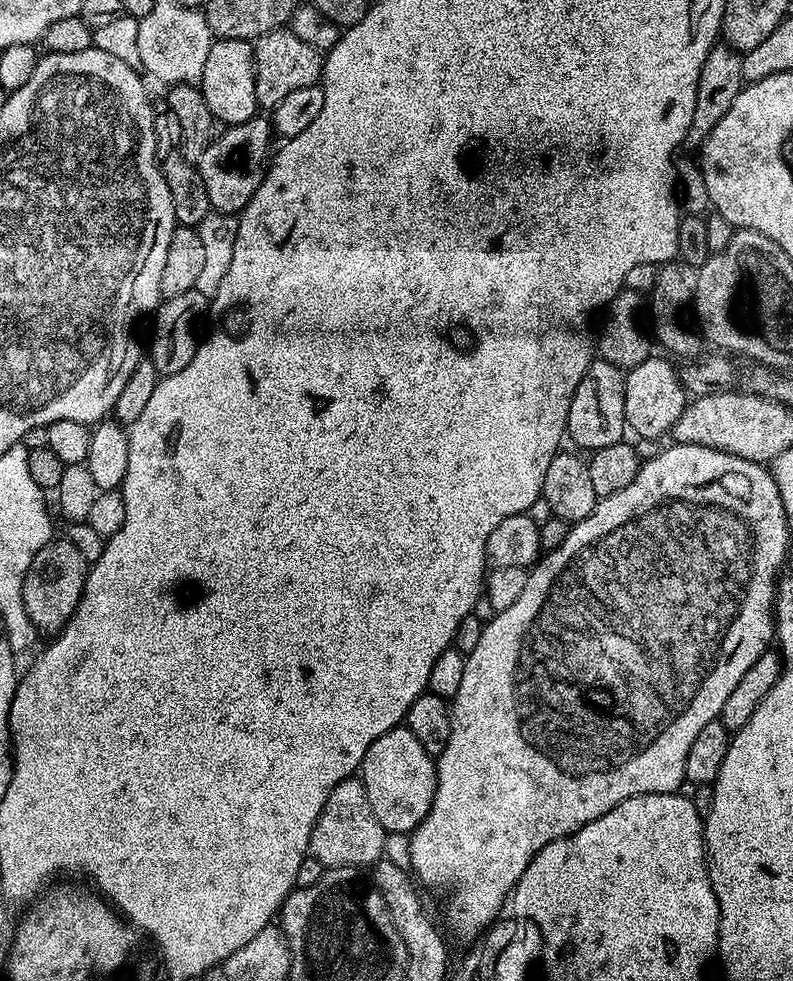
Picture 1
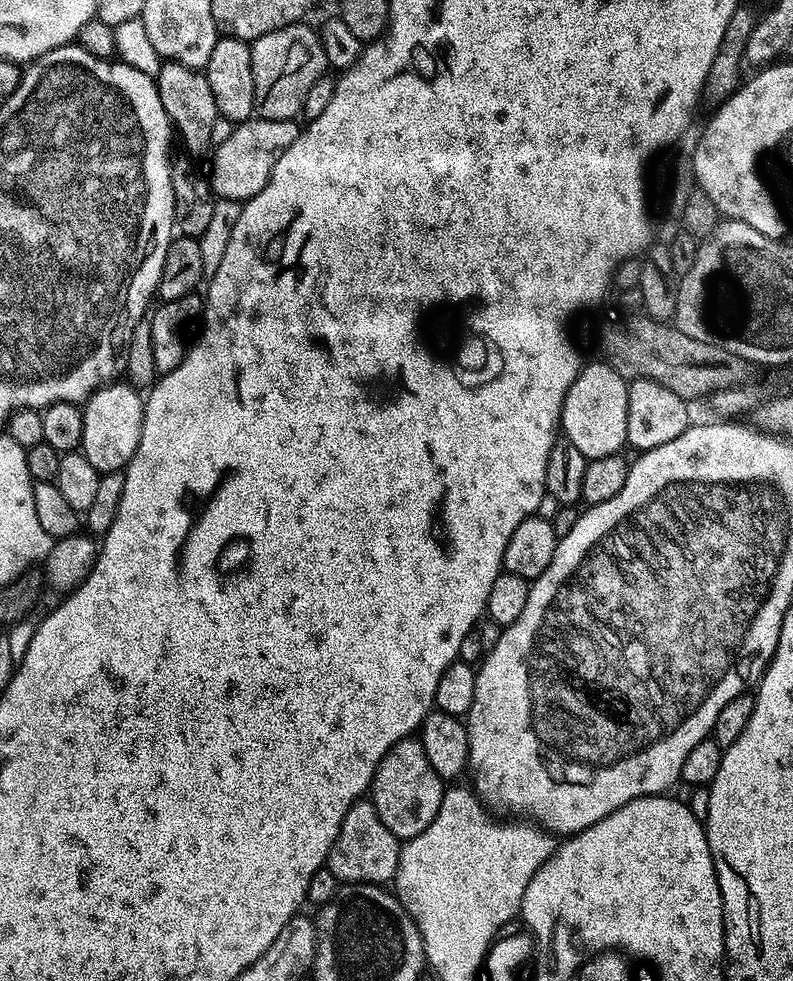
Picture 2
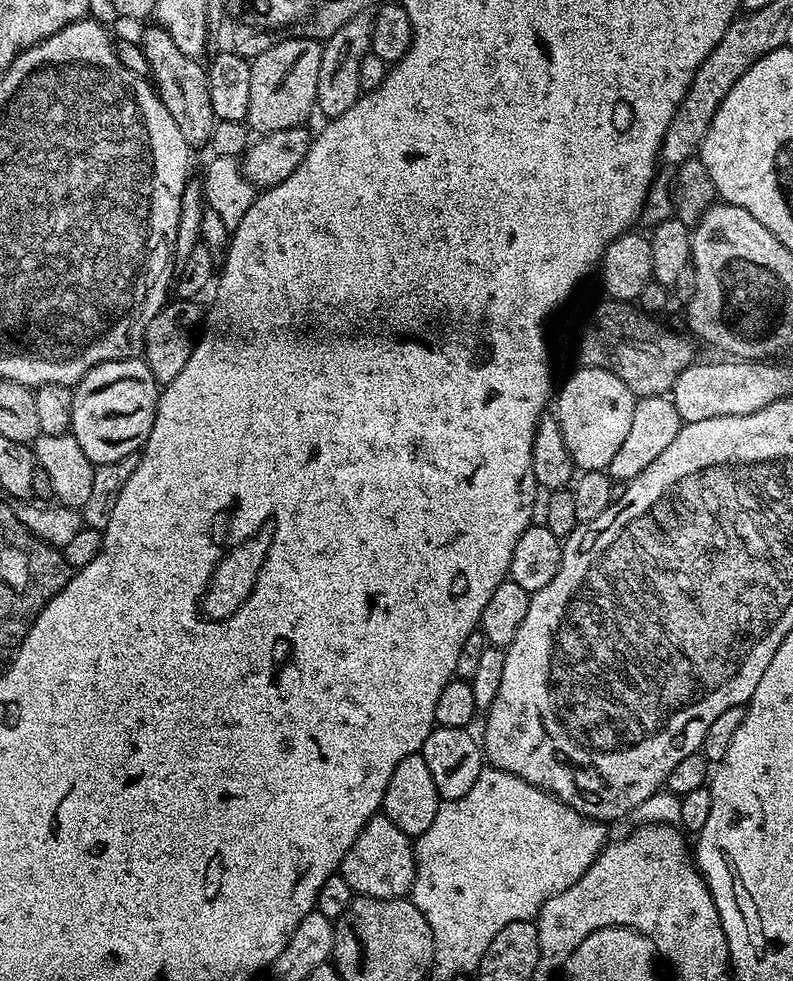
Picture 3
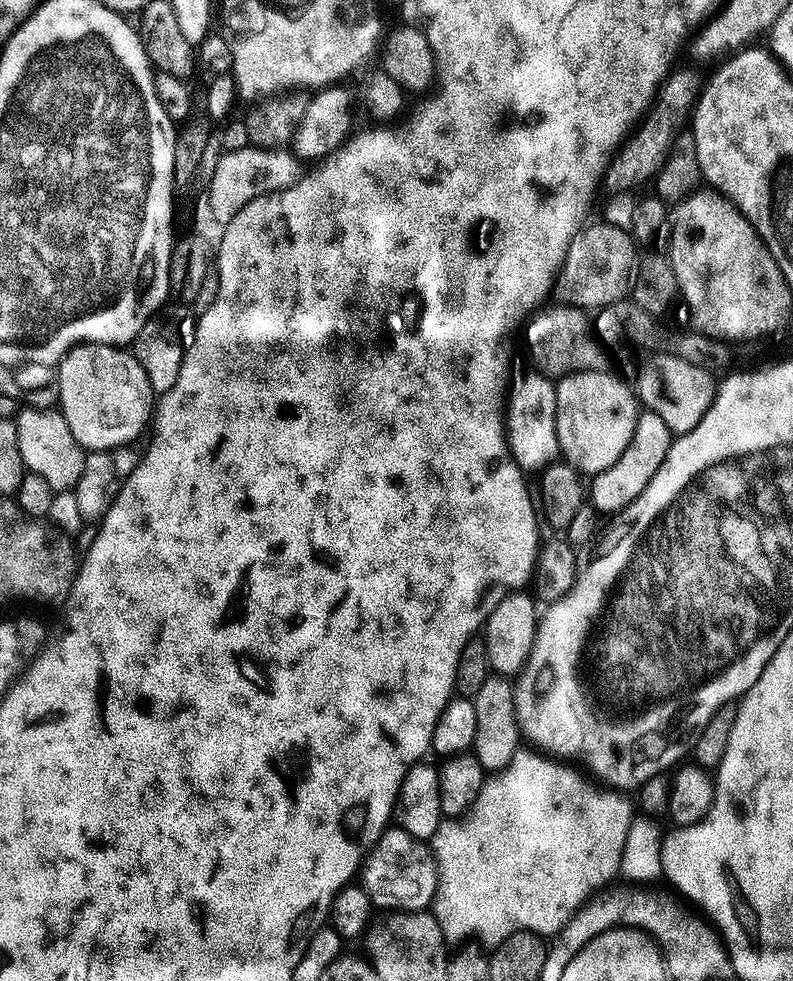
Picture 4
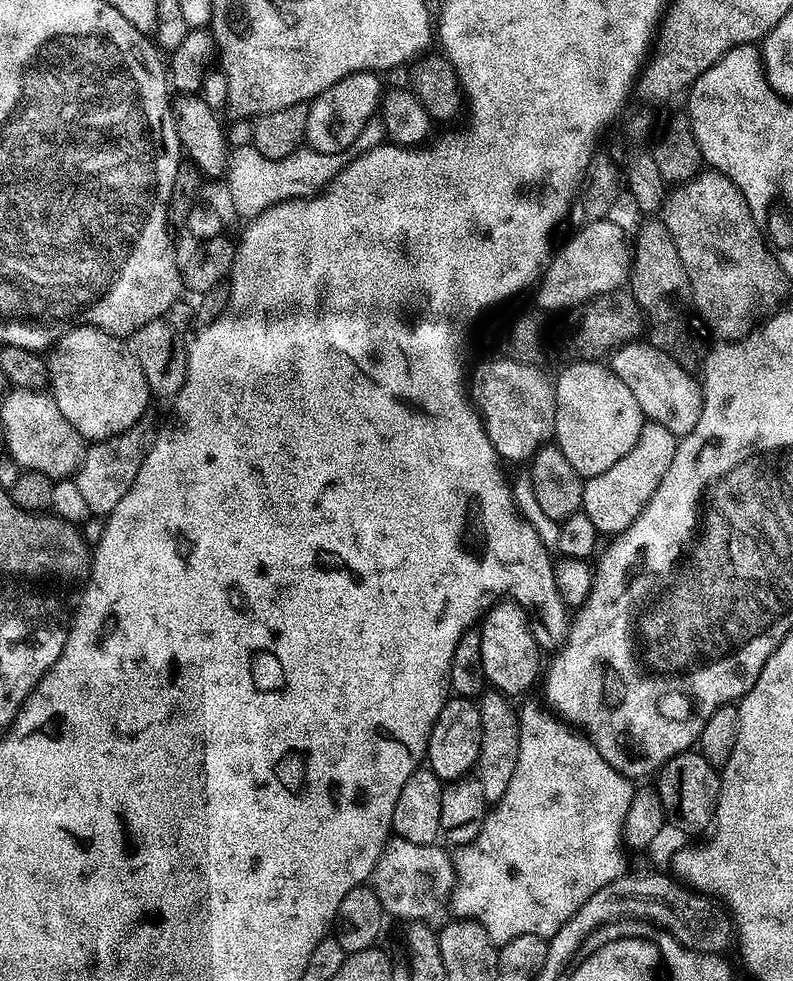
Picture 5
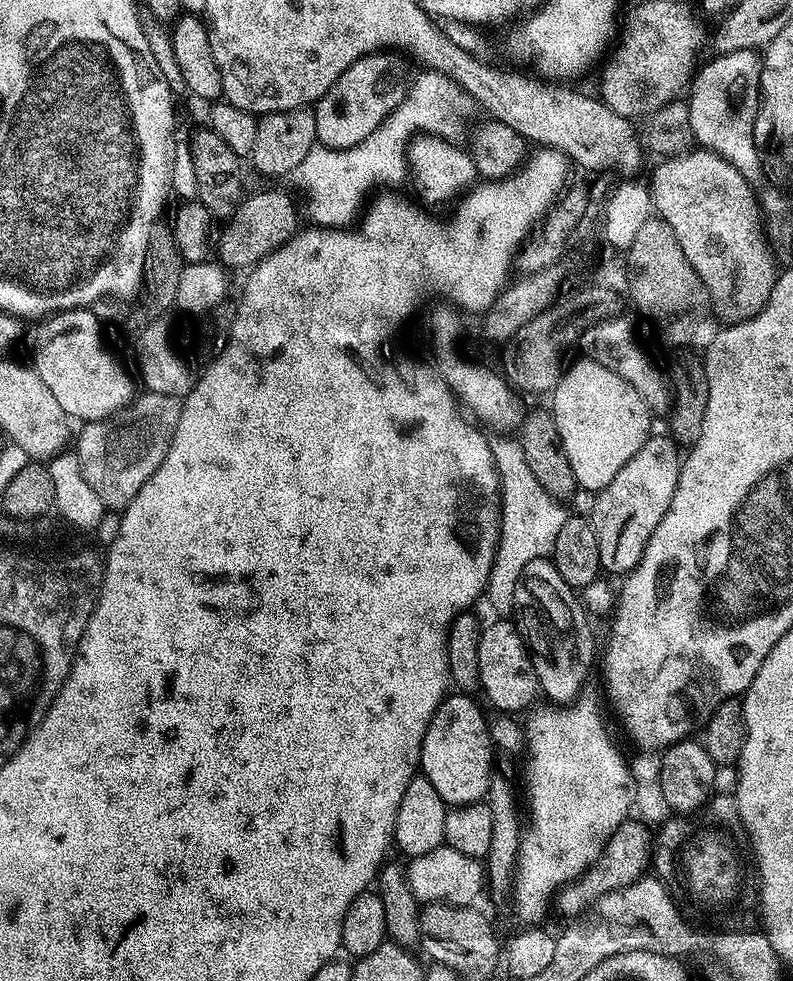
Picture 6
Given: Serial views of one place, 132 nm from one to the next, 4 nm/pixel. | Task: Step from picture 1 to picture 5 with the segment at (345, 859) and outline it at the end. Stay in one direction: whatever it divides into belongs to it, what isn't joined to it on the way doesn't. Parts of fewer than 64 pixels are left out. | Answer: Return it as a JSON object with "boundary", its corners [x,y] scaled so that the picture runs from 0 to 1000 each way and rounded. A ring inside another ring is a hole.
{"boundary":[[[503,854],[491,855],[489,861],[474,880],[469,891],[468,904],[473,905],[491,935],[501,934],[513,940],[535,940],[570,915],[575,899],[575,882],[550,860],[512,858]]]}

